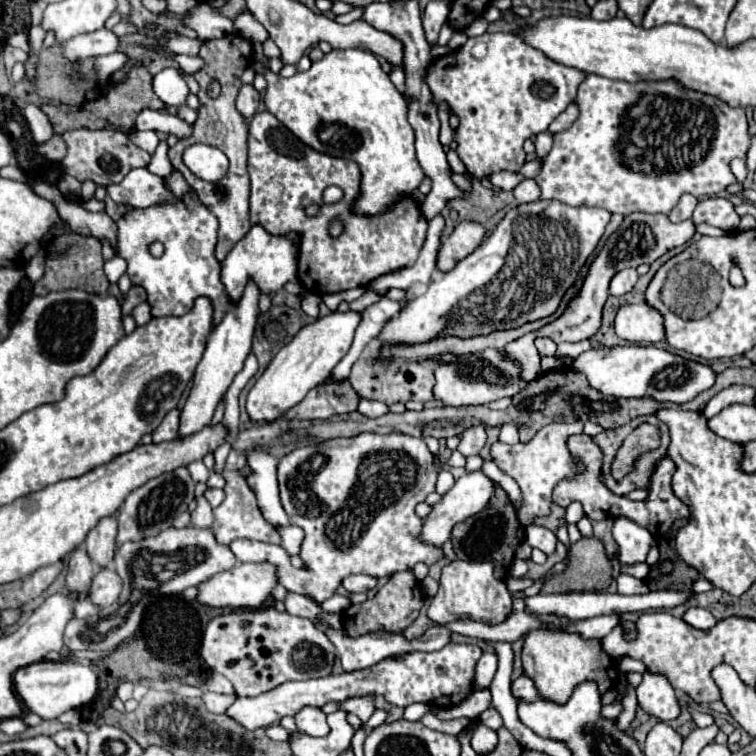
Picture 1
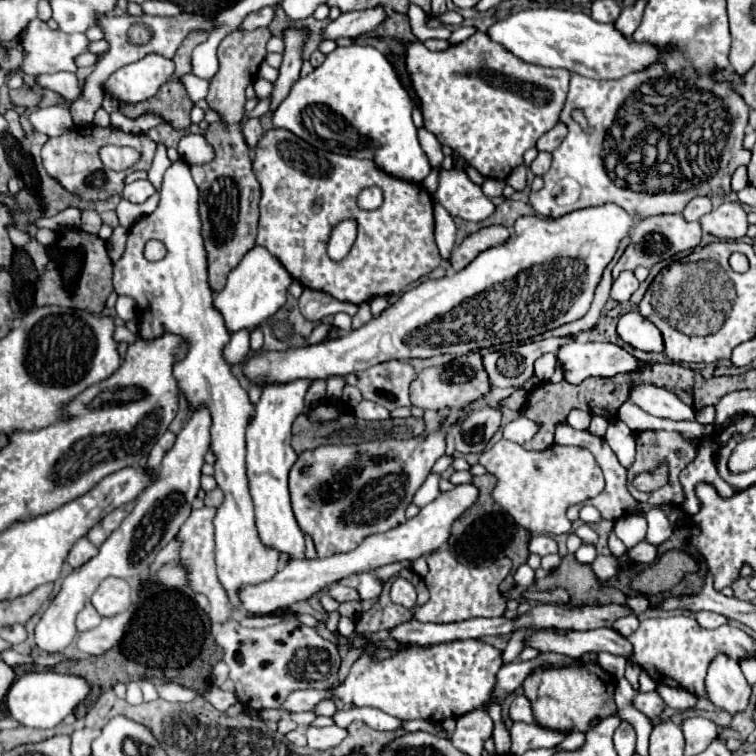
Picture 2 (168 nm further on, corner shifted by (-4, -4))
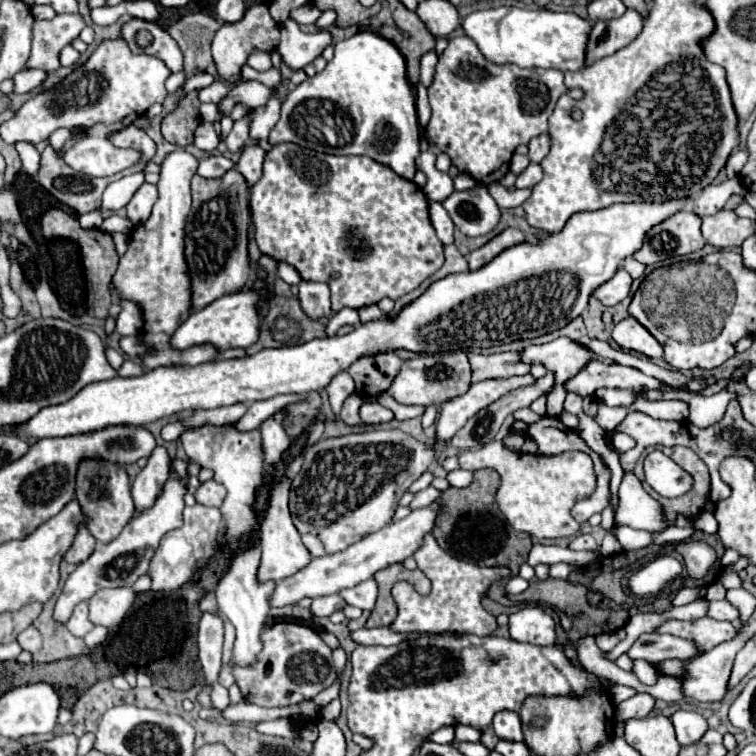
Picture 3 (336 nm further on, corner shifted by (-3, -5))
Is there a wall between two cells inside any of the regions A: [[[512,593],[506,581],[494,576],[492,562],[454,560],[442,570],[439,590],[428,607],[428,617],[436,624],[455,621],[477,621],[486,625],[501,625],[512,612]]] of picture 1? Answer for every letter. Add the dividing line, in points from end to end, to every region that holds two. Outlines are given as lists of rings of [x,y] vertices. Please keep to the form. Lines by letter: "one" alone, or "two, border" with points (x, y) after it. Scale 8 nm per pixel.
A: one

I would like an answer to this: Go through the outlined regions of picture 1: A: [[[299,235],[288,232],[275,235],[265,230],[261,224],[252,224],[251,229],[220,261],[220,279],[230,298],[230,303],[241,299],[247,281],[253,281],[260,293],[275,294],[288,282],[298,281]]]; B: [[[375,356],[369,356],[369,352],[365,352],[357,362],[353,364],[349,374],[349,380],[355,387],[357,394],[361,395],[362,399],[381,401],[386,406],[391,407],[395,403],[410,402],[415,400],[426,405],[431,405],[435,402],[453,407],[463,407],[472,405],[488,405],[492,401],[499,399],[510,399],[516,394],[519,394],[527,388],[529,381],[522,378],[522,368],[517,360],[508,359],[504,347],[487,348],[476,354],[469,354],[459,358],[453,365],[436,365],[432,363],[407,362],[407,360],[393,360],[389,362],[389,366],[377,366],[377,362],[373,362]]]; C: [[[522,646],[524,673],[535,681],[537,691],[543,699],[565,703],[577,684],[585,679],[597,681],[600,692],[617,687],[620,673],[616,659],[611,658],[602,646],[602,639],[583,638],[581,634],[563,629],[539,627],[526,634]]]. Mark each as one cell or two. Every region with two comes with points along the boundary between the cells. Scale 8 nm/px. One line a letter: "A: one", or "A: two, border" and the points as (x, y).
A: one
B: two, border (435, 366), (433, 368), (434, 385), (432, 393), (436, 401)
C: one

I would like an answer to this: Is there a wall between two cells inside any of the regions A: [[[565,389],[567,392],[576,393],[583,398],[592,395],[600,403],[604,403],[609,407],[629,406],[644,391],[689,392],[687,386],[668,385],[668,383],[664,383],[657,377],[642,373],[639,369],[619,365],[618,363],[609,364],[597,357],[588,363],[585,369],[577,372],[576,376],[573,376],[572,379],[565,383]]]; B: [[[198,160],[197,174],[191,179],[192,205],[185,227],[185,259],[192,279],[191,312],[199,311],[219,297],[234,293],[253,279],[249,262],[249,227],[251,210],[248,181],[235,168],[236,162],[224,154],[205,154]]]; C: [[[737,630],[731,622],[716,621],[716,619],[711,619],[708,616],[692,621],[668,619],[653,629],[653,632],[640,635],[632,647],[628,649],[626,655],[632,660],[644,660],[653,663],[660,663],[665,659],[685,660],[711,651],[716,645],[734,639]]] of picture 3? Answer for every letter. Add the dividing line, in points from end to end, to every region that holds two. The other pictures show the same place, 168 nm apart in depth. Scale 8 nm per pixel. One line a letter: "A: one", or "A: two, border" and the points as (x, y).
A: two, border (638, 394), (630, 389), (600, 388), (593, 395)
B: two, border (234, 168), (228, 169), (220, 176), (213, 178), (196, 174)
C: two, border (653, 632), (668, 633), (689, 639), (695, 644), (698, 653)

